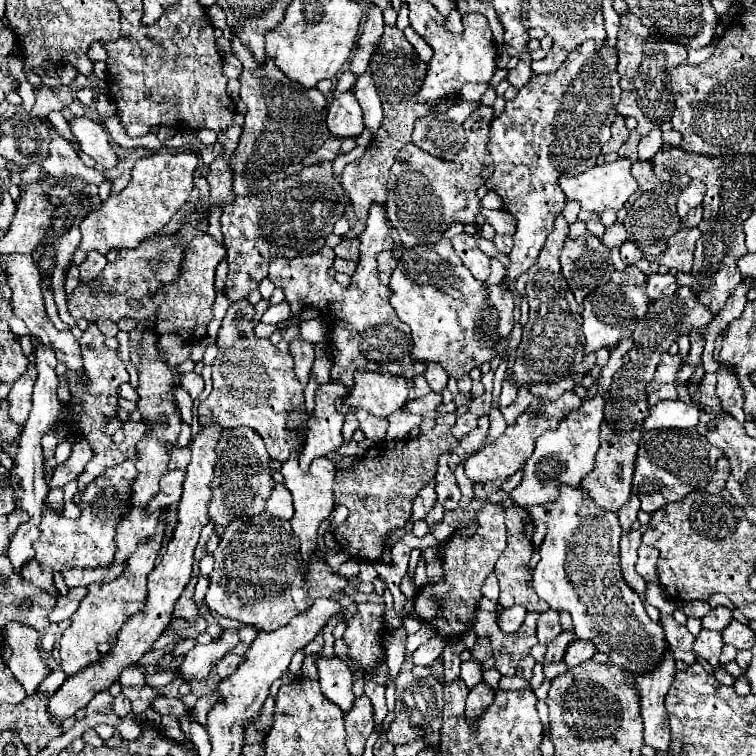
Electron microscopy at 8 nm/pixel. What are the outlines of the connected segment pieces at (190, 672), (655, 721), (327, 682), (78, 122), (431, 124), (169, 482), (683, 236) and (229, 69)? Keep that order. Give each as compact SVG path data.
M223 630L221 638L213 640L211 644L197 644L191 652L187 652L185 660L177 670L177 678L183 682L205 680L211 672L211 666L219 662L227 652L231 652L239 644L237 630Z
M665 648L663 660L651 672L643 676L635 676L639 698L641 698L641 718L645 728L645 744L655 748L657 752L667 752L667 710L665 710L665 694L669 692L675 680L675 660L671 648Z
M319 656L317 662L317 674L319 674L319 684L321 684L321 692L335 702L343 712L351 710L351 704L355 702L353 696L353 682L351 682L351 674L347 670L347 664L333 656L333 658L325 658Z
M71 118L69 120L73 136L79 140L81 150L91 156L101 170L111 170L117 164L117 156L109 142L105 128L89 118Z
M435 112L415 122L411 142L427 154L433 154L443 160L451 160L465 144L465 130L461 124L449 120L445 112L441 114Z
M171 470L161 478L161 492L149 502L147 512L155 512L159 508L169 508L179 504L183 492L183 474L185 472L181 470Z
M681 228L675 236L667 240L667 250L655 258L649 258L651 262L657 262L659 266L667 270L677 270L677 272L691 272L693 264L693 252L695 252L695 242L699 240L701 232L697 228Z
M235 56L225 58L225 64L223 64L223 74L225 74L227 78L239 78L239 74L241 74L241 62L239 62Z

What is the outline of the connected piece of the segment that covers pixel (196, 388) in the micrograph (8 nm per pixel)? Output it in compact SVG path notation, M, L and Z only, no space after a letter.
M187 372L181 376L181 386L191 394L191 398L199 398L199 394L203 392L203 376L197 372Z

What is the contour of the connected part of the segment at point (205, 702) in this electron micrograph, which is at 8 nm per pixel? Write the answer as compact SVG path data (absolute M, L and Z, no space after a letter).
M209 692L209 694L205 694L205 696L201 696L199 700L197 700L197 704L193 706L193 710L191 710L191 720L195 720L195 722L199 722L203 728L207 728L207 714L211 712L211 708L215 706L215 702L219 702L221 698L219 698L219 694L215 692Z

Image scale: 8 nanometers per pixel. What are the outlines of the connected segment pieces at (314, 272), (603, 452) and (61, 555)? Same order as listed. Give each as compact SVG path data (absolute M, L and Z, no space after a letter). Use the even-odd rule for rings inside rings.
M377 202L369 208L369 216L367 216L367 228L363 234L359 234L361 240L361 262L351 278L351 286L347 288L339 288L339 284L335 282L335 278L329 276L328 270L332 266L335 254L332 248L324 246L319 252L311 254L311 256L297 256L297 258L277 258L275 262L271 262L269 266L269 280L283 290L285 294L285 302L291 306L291 318L295 318L301 312L301 306L317 306L321 312L321 318L327 322L329 332L331 332L331 350L333 350L333 368L331 368L331 378L337 382L343 382L349 390L353 386L353 374L357 370L373 370L373 372L389 372L389 374L397 374L403 378L415 378L419 374L425 374L427 366L419 364L419 362L411 362L411 334L407 330L407 326L403 326L403 322L399 322L399 318L395 316L393 306L389 304L389 296L391 296L391 288L383 286L377 280L377 260L375 256L379 254L379 250L393 250L395 242L391 238L389 232L389 218L387 218L387 206Z
M609 422L601 424L601 446L595 456L595 468L589 472L583 480L581 486L591 494L591 500L595 500L597 506L605 510L619 510L631 496L631 478L635 472L635 456L639 450L639 440L641 440L643 428L635 426L633 430L619 434Z
M135 460L123 462L107 470L101 478L93 480L85 494L79 520L59 518L57 514L45 509L39 524L41 536L35 540L35 558L51 570L71 570L71 568L99 568L111 564L115 554L115 528L127 512L127 502L131 496L131 482L135 476ZM43 552L43 554L41 554Z

